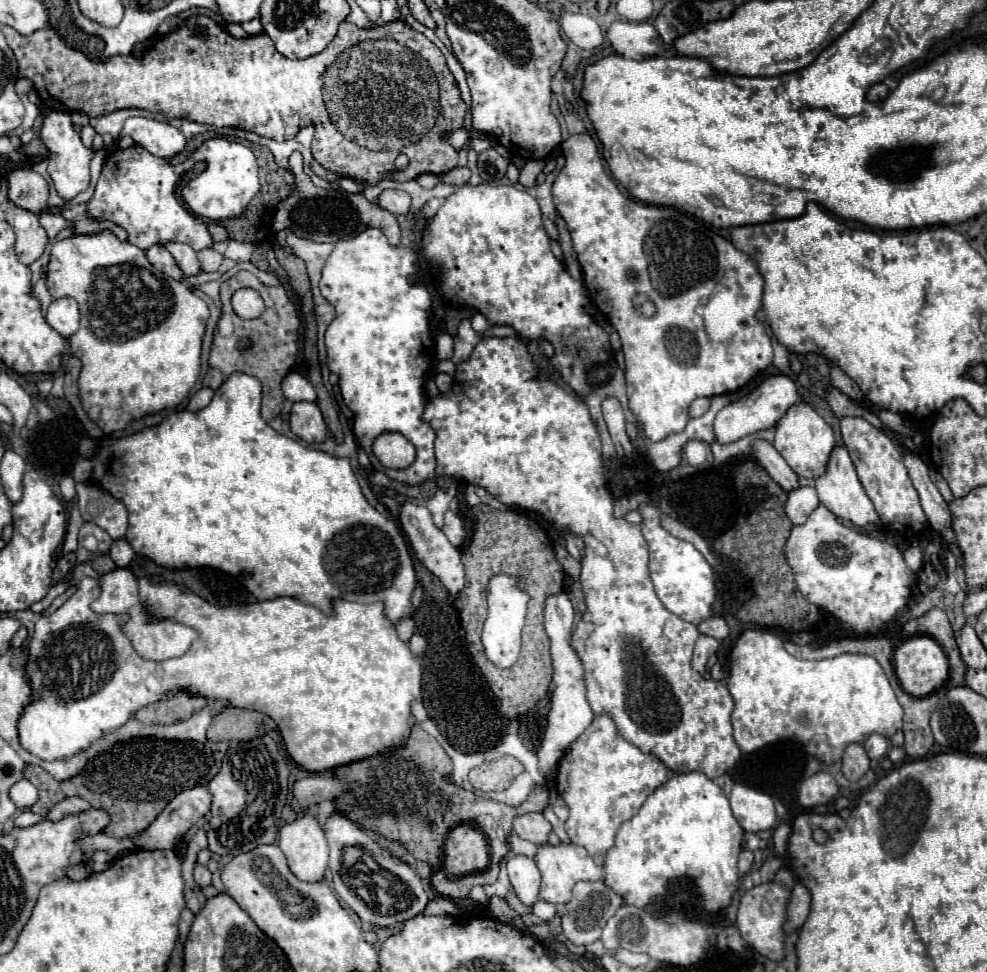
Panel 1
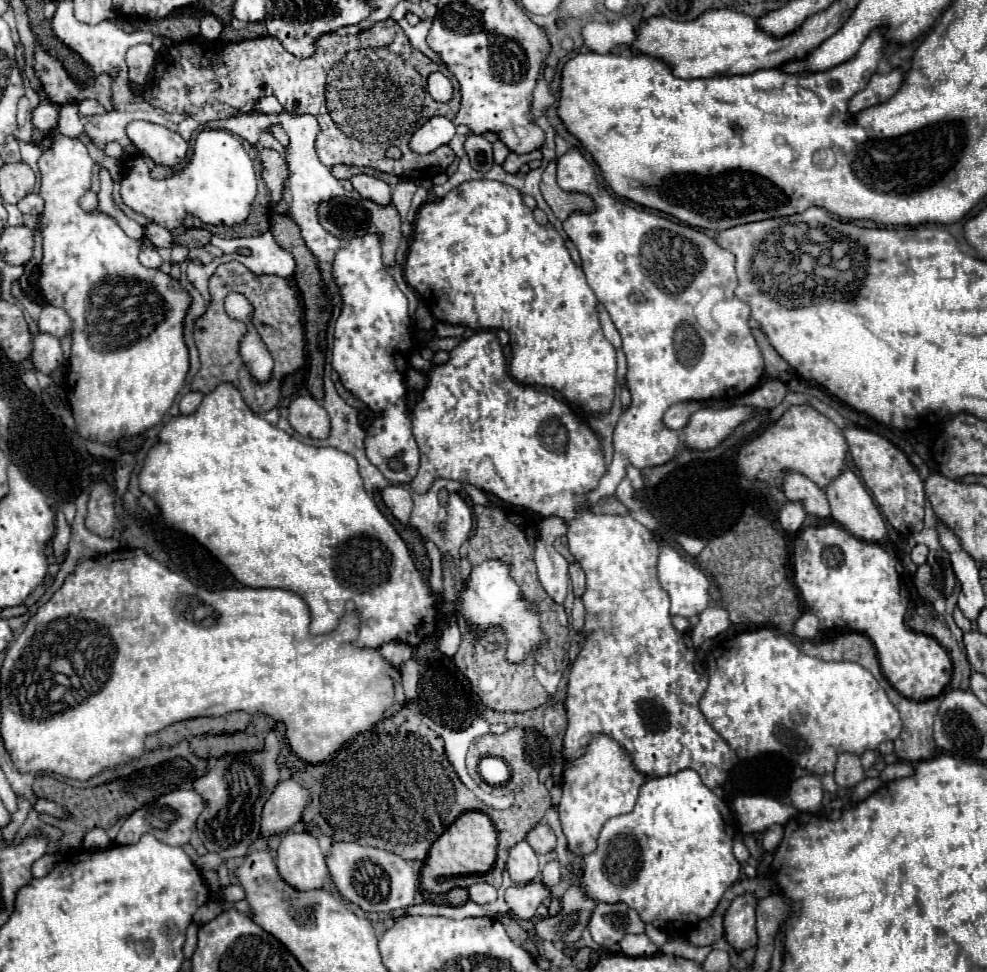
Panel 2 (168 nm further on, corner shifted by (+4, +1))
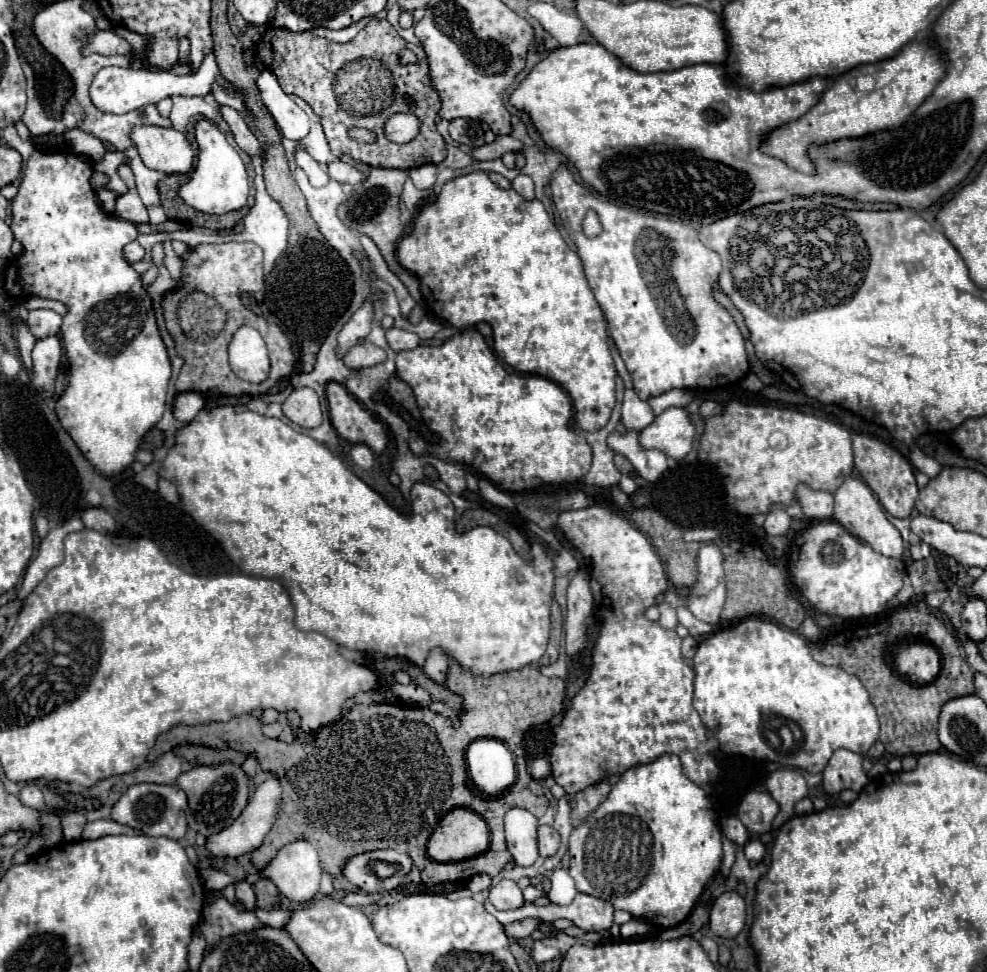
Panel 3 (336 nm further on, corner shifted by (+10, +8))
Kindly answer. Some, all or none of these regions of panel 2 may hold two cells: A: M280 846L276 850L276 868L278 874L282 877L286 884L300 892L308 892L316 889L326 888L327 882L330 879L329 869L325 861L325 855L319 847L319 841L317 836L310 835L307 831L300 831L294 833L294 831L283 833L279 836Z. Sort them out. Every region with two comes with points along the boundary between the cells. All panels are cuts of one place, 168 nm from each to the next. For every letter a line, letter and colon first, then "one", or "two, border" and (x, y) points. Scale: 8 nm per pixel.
A: one

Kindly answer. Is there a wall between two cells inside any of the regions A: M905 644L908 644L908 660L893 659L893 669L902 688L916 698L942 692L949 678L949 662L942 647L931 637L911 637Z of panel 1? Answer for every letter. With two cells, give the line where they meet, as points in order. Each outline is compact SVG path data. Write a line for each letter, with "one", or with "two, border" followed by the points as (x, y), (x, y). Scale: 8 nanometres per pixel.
A: one

